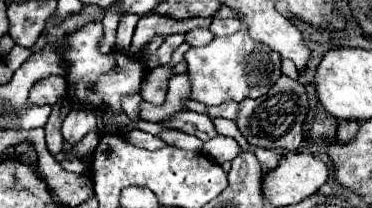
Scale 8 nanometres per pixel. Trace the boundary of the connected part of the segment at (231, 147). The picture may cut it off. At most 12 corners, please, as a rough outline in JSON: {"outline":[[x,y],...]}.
{"outline":[[215,137],[203,153],[215,163],[233,161],[239,145],[233,137]]}

